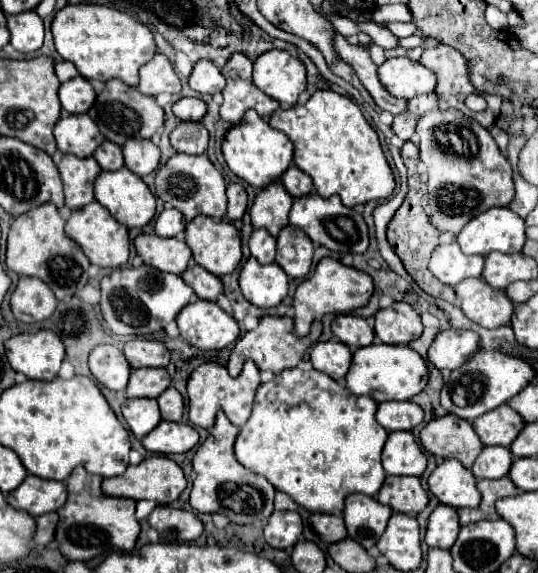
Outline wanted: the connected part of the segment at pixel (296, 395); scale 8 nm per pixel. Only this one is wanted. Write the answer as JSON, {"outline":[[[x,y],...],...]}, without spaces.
{"outline":[[[286,368],[258,388],[252,414],[240,428],[234,452],[242,466],[262,474],[276,490],[286,492],[308,512],[342,514],[346,496],[354,492],[376,496],[386,478],[380,454],[388,432],[376,422],[376,408],[378,404],[370,396],[354,396],[346,386],[314,368]]]}

